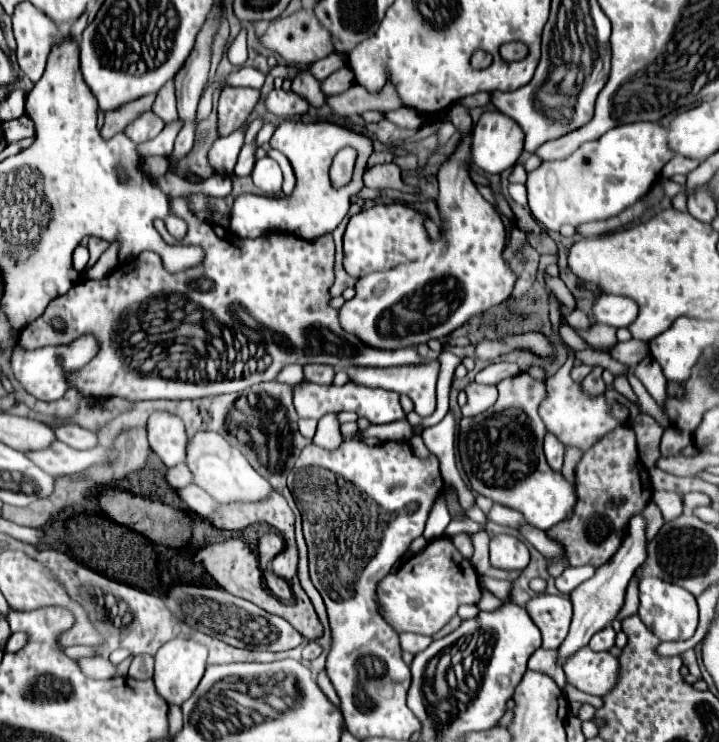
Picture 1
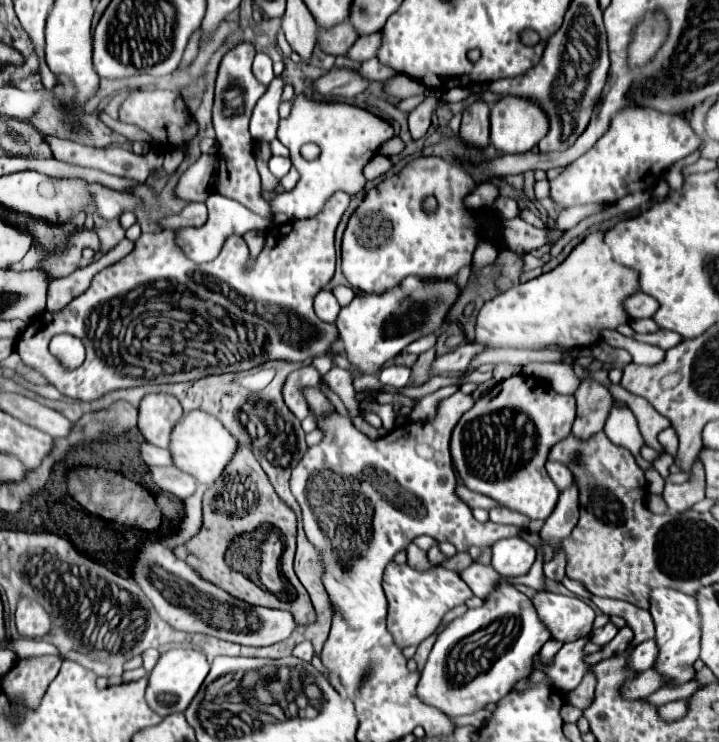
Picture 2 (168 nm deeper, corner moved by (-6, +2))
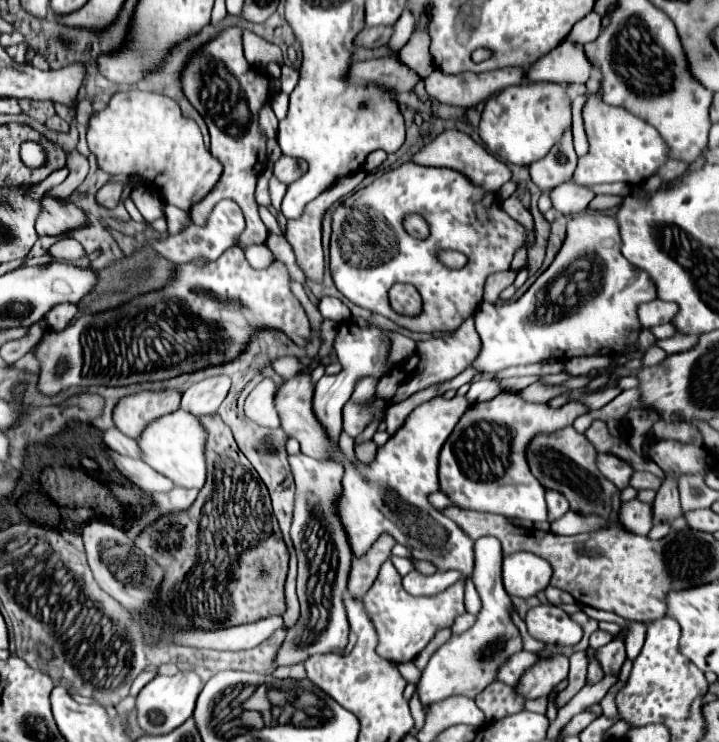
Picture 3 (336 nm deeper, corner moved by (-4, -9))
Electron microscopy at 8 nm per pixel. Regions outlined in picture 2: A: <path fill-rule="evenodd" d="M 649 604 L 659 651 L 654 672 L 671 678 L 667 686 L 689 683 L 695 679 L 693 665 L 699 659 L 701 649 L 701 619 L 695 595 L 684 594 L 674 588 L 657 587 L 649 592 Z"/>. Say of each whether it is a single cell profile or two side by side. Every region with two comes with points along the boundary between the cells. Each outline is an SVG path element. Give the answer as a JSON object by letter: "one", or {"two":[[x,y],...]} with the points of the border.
{"A":"one"}

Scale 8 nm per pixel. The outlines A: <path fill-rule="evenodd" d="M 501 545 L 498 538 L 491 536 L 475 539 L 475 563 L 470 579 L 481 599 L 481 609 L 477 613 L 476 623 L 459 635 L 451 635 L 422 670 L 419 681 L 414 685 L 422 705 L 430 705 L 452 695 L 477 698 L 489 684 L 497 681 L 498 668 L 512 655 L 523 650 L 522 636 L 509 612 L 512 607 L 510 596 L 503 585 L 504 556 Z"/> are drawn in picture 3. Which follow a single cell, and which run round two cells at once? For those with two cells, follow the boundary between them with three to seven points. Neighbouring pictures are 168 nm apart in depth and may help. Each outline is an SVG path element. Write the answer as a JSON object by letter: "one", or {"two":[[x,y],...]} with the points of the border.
{"A":"one"}

